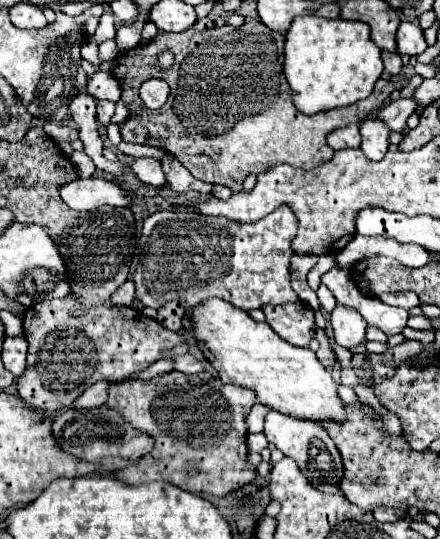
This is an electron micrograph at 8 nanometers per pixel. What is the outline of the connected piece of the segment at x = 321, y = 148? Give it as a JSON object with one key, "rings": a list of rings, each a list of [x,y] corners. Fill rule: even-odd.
{"rings":[[[250,16],[238,28],[224,24],[220,28],[216,26],[204,32],[196,32],[190,28],[184,34],[160,34],[152,38],[148,46],[118,54],[114,76],[122,86],[122,100],[130,106],[130,114],[120,128],[122,140],[156,146],[180,160],[196,178],[212,184],[224,184],[232,192],[238,192],[242,188],[242,182],[248,174],[260,174],[274,164],[290,164],[302,170],[312,170],[320,164],[326,164],[328,160],[332,160],[334,154],[334,150],[326,144],[326,136],[336,128],[342,128],[346,124],[360,124],[362,120],[366,120],[372,112],[380,110],[388,102],[390,92],[394,90],[394,82],[386,82],[380,78],[368,98],[358,100],[350,106],[318,112],[312,116],[296,112],[290,96],[290,86],[284,76],[284,36],[266,28],[260,20]],[[162,50],[172,50],[176,56],[170,72],[158,72],[154,66],[148,64],[148,56],[160,54]],[[148,78],[160,78],[170,84],[170,98],[160,110],[146,108],[138,96],[138,88]]]}

